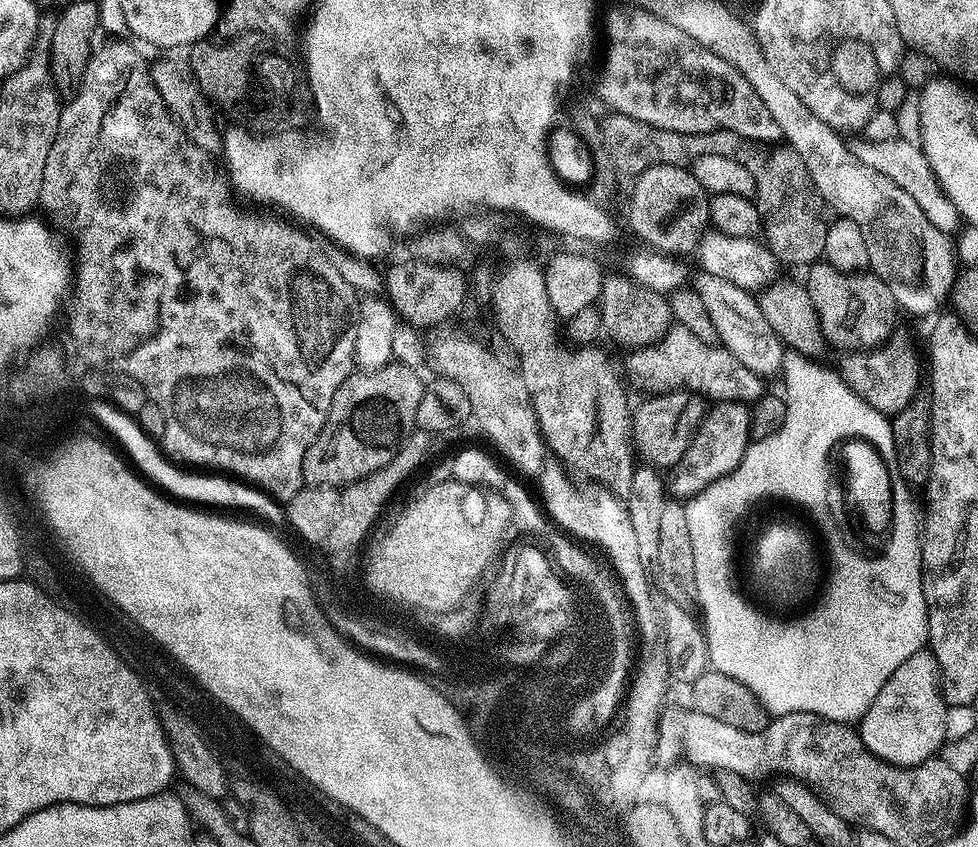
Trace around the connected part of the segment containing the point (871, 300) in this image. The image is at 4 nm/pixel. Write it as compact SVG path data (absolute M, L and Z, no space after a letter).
M817 262L807 269L806 287L810 302L820 319L820 335L845 353L880 347L894 331L898 305L890 286L871 271L842 272L827 262Z

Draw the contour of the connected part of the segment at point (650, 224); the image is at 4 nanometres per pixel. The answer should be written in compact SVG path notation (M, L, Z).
M654 166L631 181L632 193L628 196L628 224L649 249L661 254L672 252L695 253L698 237L709 227L709 193L694 178L688 168Z

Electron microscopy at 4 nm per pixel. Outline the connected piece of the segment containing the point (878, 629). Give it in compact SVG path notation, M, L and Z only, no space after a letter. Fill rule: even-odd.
M793 350L785 351L784 367L782 369L782 377L784 376L784 389L782 395L786 402L786 422L782 422L782 426L774 434L770 434L770 438L762 438L761 440L752 440L748 445L746 454L742 458L742 462L738 462L738 466L730 474L726 474L722 478L718 478L718 482L714 482L710 486L706 486L704 492L699 492L696 496L691 497L684 504L686 510L686 526L690 529L690 543L694 545L694 582L696 583L695 603L700 603L700 608L704 611L702 615L702 627L708 637L708 662L715 671L726 674L730 678L734 678L738 682L742 682L742 686L746 686L749 692L753 692L769 713L776 716L784 716L788 712L809 712L810 714L818 714L824 716L828 720L838 720L841 722L859 722L866 714L866 710L870 710L870 706L874 702L874 698L878 698L878 690L882 690L882 686L886 686L886 682L890 678L890 674L894 674L894 670L898 670L898 666L902 666L902 662L906 662L906 658L910 658L910 654L918 654L925 651L928 643L928 607L926 606L926 598L924 597L924 580L922 578L922 550L920 549L920 538L922 535L922 516L916 512L916 500L912 497L913 489L907 480L898 470L898 458L894 450L894 438L892 437L892 426L889 417L882 415L878 410L874 410L874 406L870 406L866 402L862 402L862 398L858 398L858 394L854 394L850 390L850 386L846 386L846 382L842 382L839 371L832 370L830 372L826 365L819 364L819 359L804 356L801 352ZM764 492L780 492L780 496L796 496L796 500L804 500L804 504L808 504L808 508L812 508L812 512L816 512L816 516L820 516L820 524L828 524L828 540L832 540L832 552L836 552L836 580L832 580L832 592L828 592L828 604L824 604L824 608L820 608L820 612L816 612L816 616L808 616L808 620L800 620L800 624L772 624L772 620L760 620L760 616L756 616L756 612L748 612L748 608L744 608L744 604L740 604L740 600L736 600L736 596L732 596L732 588L728 588L728 568L731 562L728 560L728 532L732 532L732 520L736 520L736 516L740 516L740 508L744 508L744 504L748 504L748 500L756 500L756 496L764 496Z

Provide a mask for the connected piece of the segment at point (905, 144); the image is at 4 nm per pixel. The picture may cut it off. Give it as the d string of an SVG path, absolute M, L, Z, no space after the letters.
M856 138L860 140L851 141L850 150L858 162L870 166L870 170L878 170L878 174L886 174L894 186L906 190L914 202L918 202L918 207L922 209L922 214L938 226L938 230L949 234L957 231L956 223L961 223L962 217L956 211L956 207L950 202L950 198L945 196L940 190L940 184L936 181L936 176L932 173L928 159L924 154L924 149L917 141L906 141L902 139L894 140L870 140L867 138Z

